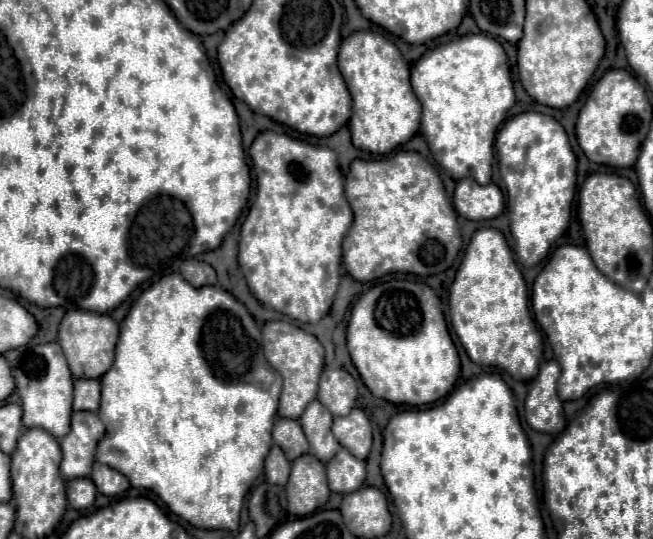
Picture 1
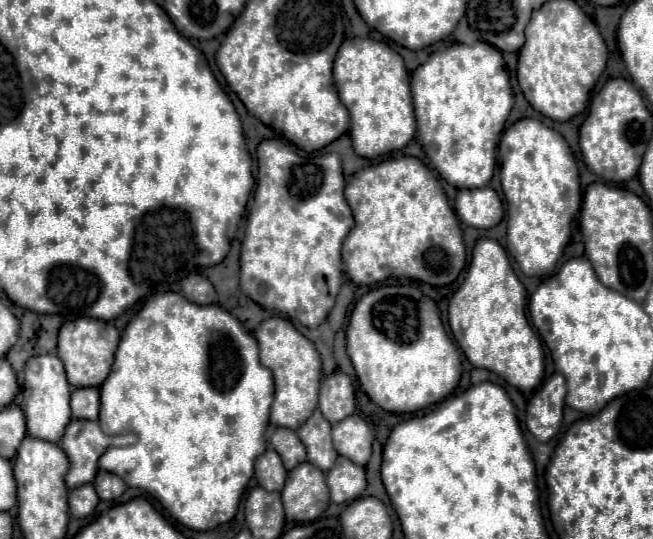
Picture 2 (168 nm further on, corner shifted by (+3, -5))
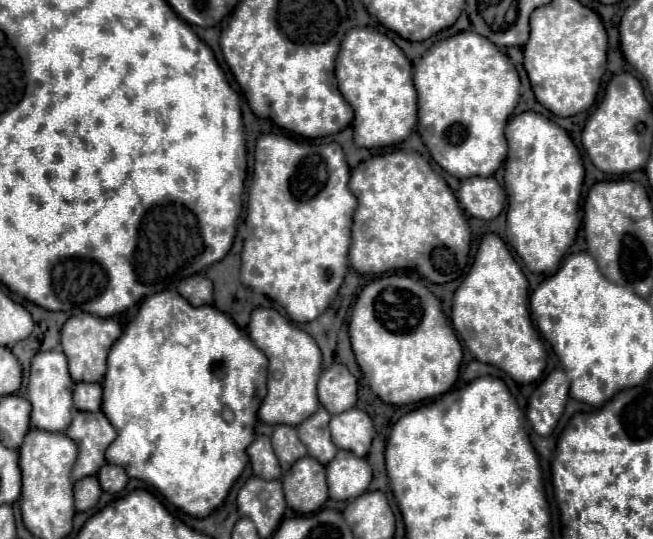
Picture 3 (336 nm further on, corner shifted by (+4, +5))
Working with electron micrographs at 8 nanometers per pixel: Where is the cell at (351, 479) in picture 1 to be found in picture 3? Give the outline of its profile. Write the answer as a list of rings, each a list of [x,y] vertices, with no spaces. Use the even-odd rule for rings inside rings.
[[[338,450],[336,458],[326,466],[328,488],[332,500],[350,500],[366,492],[372,470],[366,458],[358,458],[348,450]]]

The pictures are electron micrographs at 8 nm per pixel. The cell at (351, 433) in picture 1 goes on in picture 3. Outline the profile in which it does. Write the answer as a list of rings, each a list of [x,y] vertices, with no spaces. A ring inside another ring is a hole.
[[[350,408],[332,416],[330,430],[334,444],[342,450],[350,450],[358,456],[366,456],[374,438],[374,424],[364,410]]]

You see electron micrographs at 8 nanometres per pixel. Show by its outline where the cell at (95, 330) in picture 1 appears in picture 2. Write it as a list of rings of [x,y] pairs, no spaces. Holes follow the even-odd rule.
[[[83,318],[83,320],[73,320],[63,324],[61,332],[59,332],[59,352],[57,356],[63,360],[65,372],[67,372],[67,380],[71,386],[75,388],[87,388],[87,386],[101,386],[103,380],[107,378],[111,364],[113,364],[113,354],[115,348],[119,344],[119,330],[103,320],[91,320],[91,318]]]

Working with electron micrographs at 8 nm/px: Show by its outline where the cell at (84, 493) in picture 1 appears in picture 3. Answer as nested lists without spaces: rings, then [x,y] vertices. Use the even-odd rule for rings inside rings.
[[[90,476],[90,478],[82,478],[74,484],[74,500],[76,500],[76,510],[78,512],[84,512],[84,510],[90,510],[98,498],[102,494],[102,488],[100,488],[100,482],[96,476]]]

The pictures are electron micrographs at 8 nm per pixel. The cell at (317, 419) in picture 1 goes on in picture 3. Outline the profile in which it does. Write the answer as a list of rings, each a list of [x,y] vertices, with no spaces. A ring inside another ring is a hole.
[[[320,406],[316,414],[312,414],[300,426],[296,426],[302,444],[308,448],[308,454],[322,464],[332,462],[334,454],[338,452],[338,448],[332,444],[328,424],[330,424],[330,414]]]

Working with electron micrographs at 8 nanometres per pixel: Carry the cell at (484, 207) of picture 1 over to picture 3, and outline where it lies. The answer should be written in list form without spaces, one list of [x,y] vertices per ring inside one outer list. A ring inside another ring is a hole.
[[[466,178],[458,190],[458,202],[468,216],[494,220],[506,202],[506,192],[494,178]]]

